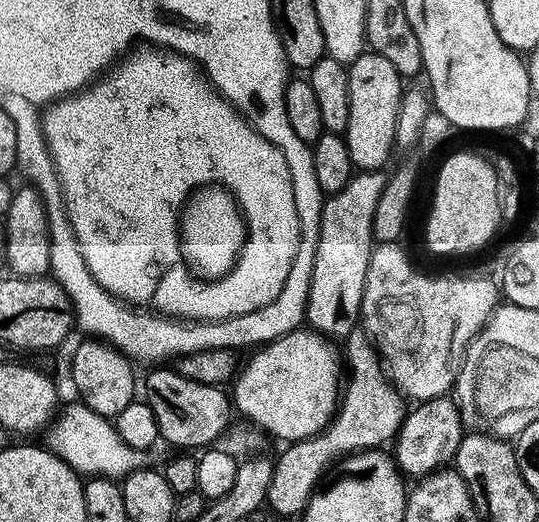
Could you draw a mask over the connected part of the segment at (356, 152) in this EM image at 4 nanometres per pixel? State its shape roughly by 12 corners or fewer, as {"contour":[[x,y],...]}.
{"contour":[[384,55],[348,66],[348,155],[378,171],[395,152],[404,78]]}

